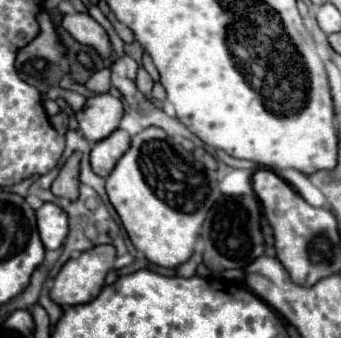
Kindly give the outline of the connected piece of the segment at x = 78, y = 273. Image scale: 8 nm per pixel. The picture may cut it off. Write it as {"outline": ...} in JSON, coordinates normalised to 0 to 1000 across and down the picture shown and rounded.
{"outline":[[[284,725],[238,749],[226,766],[202,766],[161,820],[161,843],[144,867],[150,891],[179,908],[267,896],[290,873],[308,814],[331,796],[331,778],[331,725]]]}

